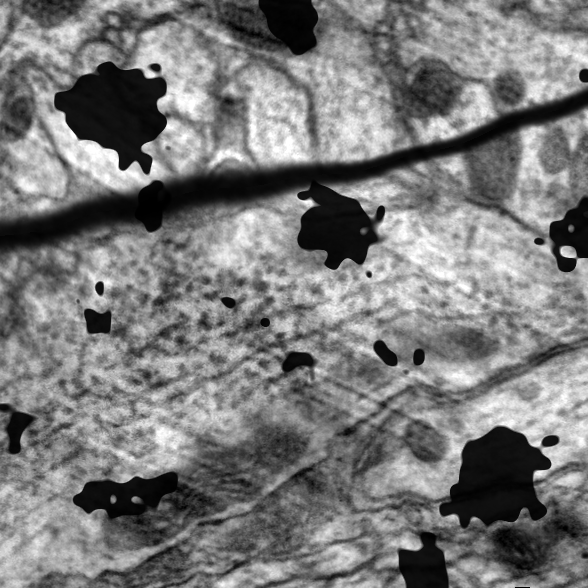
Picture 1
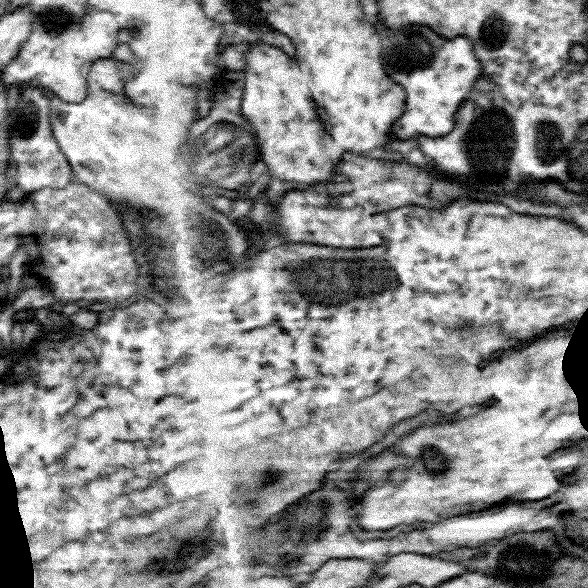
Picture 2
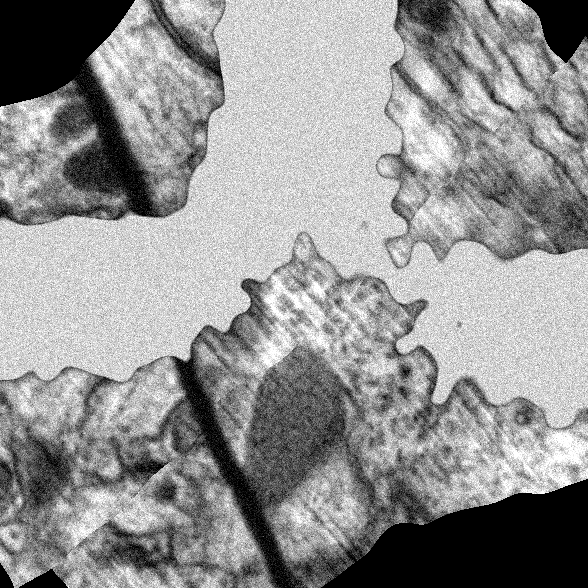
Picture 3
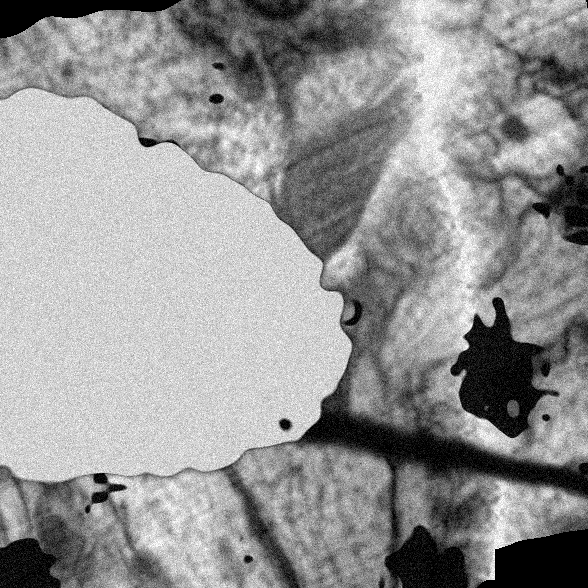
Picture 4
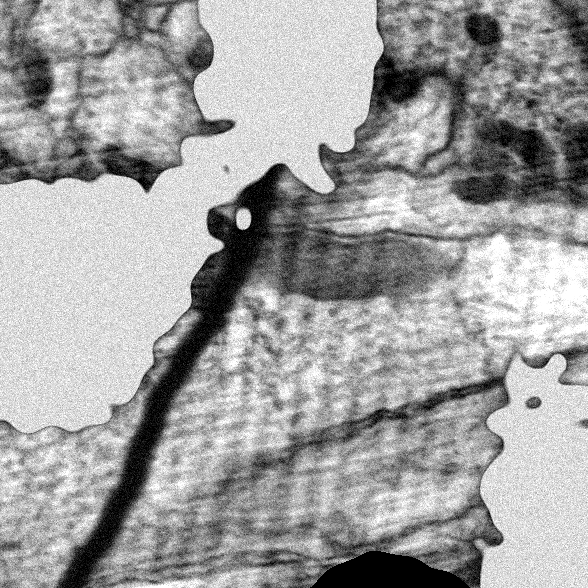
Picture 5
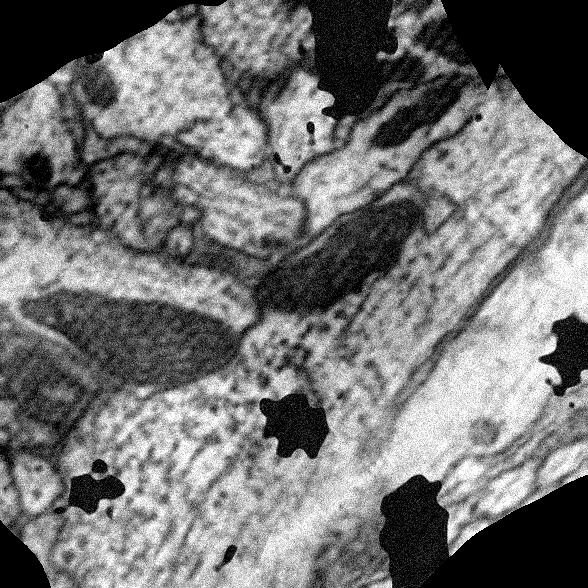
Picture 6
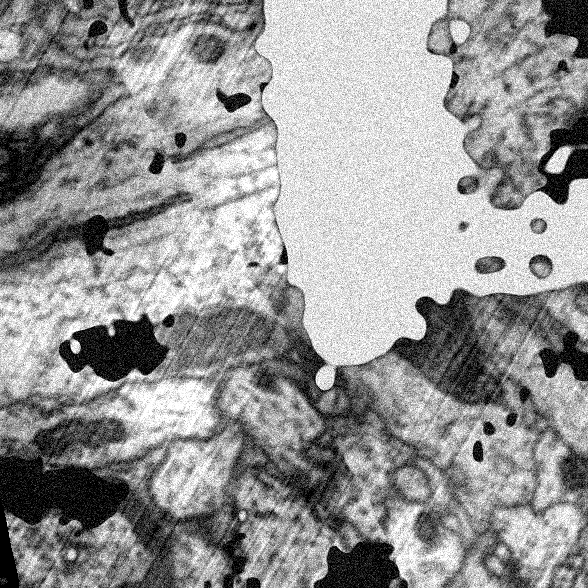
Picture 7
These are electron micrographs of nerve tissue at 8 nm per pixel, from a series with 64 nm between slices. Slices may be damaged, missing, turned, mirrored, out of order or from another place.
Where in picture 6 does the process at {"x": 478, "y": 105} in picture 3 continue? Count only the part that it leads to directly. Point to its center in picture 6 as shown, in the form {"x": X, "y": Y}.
{"x": 496, "y": 498}

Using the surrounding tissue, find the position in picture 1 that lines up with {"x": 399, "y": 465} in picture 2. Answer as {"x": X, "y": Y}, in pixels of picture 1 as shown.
{"x": 387, "y": 445}

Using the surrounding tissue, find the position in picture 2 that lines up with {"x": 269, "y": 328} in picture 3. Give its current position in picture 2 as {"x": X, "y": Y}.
{"x": 288, "y": 299}

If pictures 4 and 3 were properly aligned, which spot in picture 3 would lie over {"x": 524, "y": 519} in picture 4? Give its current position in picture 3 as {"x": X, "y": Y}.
{"x": 3, "y": 114}

